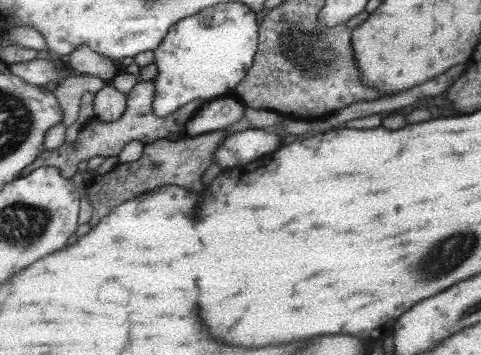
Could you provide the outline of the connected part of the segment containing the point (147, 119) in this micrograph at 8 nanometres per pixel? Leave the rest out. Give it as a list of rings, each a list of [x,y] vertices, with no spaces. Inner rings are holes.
[[[153,80],[137,82],[127,92],[126,108],[118,120],[114,122],[102,122],[96,118],[89,120],[79,129],[79,133],[76,134],[74,142],[64,142],[58,148],[54,148],[54,150],[43,150],[40,154],[36,155],[32,164],[28,164],[28,166],[20,170],[17,175],[18,178],[23,178],[29,172],[41,166],[53,166],[59,170],[63,178],[71,178],[72,175],[77,172],[76,164],[81,160],[87,161],[89,158],[92,158],[92,156],[117,156],[120,149],[122,149],[127,142],[138,141],[147,145],[160,139],[177,141],[184,138],[187,120],[202,108],[205,101],[198,98],[176,109],[174,113],[160,118],[159,116],[157,117],[152,109],[154,94],[155,83]]]

